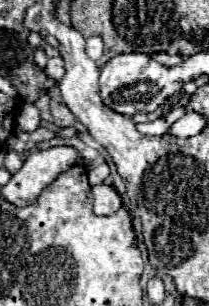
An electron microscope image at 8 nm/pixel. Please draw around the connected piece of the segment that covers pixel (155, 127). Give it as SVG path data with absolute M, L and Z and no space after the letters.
M163 118L149 122L149 124L137 124L139 132L143 132L143 134L155 134L155 136L159 136L159 134L166 134L169 127L170 124Z

